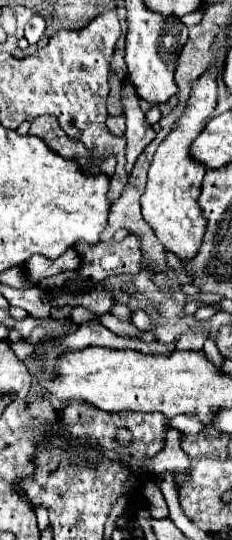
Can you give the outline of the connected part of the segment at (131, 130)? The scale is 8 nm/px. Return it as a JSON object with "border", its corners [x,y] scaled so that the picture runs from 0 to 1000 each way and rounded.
{"border":[[[539,154],[522,161],[522,194],[539,202],[539,257],[547,257],[547,320],[573,313],[599,283],[668,257],[659,235],[634,228],[625,209],[599,198],[599,180],[573,172],[573,161]]]}

